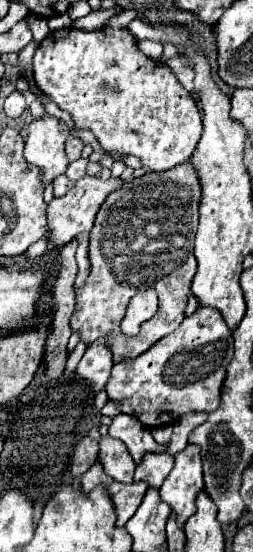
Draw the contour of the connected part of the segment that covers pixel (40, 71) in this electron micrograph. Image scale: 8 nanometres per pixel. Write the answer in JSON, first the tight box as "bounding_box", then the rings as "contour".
{"bounding_box":[33,26,203,172],"contour":[[[103,26],[93,32],[77,28],[49,32],[35,52],[33,80],[47,98],[71,114],[77,128],[91,130],[105,152],[137,156],[143,168],[149,170],[161,172],[187,162],[203,132],[201,112],[193,96],[181,86],[181,82],[165,64],[147,58],[137,48],[137,40],[133,34],[129,34],[127,28]]]}

